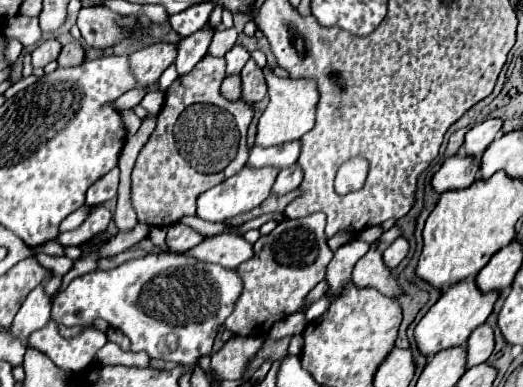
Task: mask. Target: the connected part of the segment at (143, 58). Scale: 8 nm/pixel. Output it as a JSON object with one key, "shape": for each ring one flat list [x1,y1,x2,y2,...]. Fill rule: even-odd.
{"shape":[[155,43,147,45,129,55,131,69,135,71,139,87,151,87,161,73,175,63,177,43]]}

